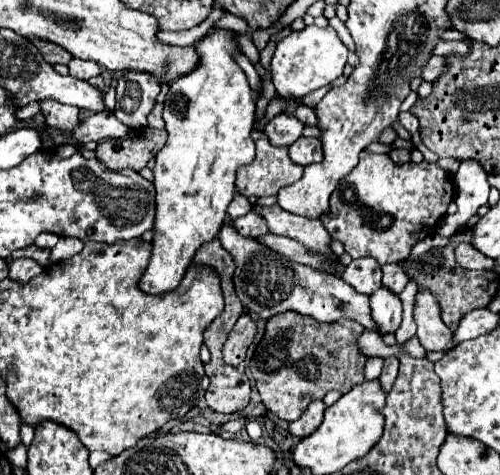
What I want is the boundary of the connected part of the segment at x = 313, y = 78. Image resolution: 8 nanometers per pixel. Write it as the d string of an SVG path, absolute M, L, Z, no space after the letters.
M309 25L301 31L291 31L277 43L271 61L271 79L277 89L277 95L299 99L337 79L343 73L345 63L347 63L347 47L341 43L333 27L319 29L317 25Z

